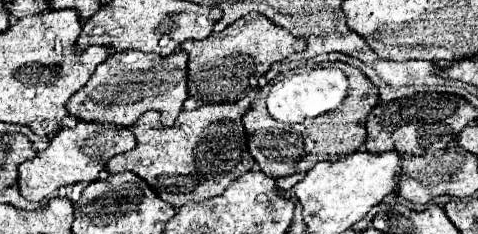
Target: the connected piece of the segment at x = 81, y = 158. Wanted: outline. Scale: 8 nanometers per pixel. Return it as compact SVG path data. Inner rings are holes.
M78 121L74 127L62 127L50 139L50 145L44 151L38 151L34 159L24 161L18 169L18 189L26 201L40 203L46 197L54 195L60 187L72 183L92 183L98 179L98 173L104 165L118 153L130 151L136 145L136 139L128 127L100 125Z

